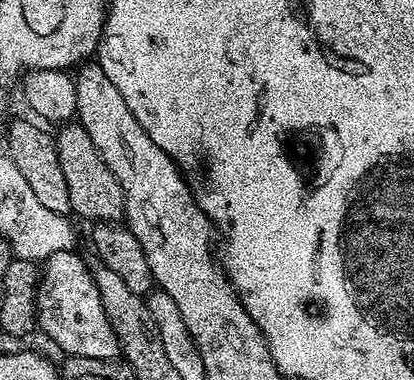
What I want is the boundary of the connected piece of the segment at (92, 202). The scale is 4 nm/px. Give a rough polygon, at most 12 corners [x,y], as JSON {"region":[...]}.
{"region":[[79,122],[55,143],[69,207],[85,220],[124,217],[123,186]]}

